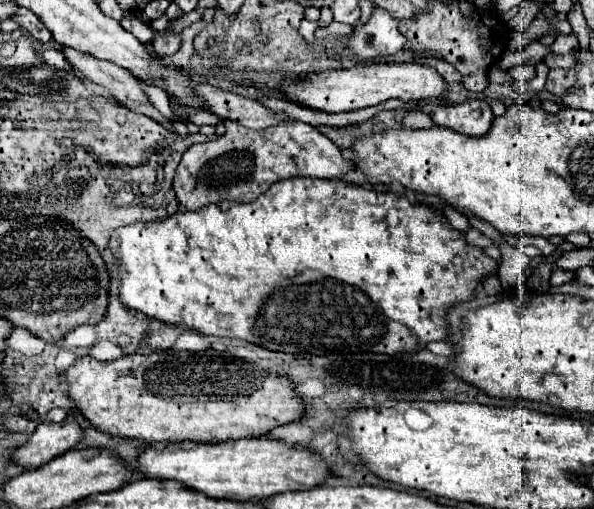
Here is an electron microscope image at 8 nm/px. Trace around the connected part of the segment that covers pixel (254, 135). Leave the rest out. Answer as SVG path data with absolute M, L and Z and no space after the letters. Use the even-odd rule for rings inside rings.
M284 120L264 130L250 130L236 122L224 122L226 132L206 144L194 144L182 156L176 168L174 192L184 210L200 210L212 202L254 202L268 186L286 178L340 178L350 170L338 146L332 144L314 126Z

